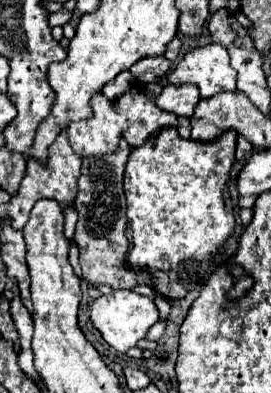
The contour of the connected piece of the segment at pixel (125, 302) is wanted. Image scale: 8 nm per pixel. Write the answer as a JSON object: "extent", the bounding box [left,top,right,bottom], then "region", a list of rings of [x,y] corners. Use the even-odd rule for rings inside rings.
{"extent":[90,290,160,352],"region":[[[112,290],[110,294],[102,294],[90,306],[92,324],[102,332],[102,338],[118,352],[126,352],[146,338],[152,324],[158,322],[160,314],[152,298],[140,296],[134,290]]]}

